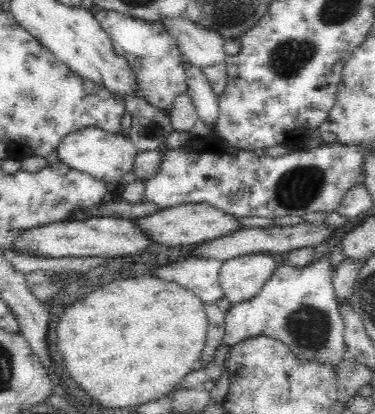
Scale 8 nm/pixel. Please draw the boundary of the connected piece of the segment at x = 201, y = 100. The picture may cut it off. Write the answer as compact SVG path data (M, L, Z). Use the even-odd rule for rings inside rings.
M196 65L187 66L185 83L197 115L204 123L211 126L212 132L215 132L215 124L219 115L218 95L212 90L203 70Z

